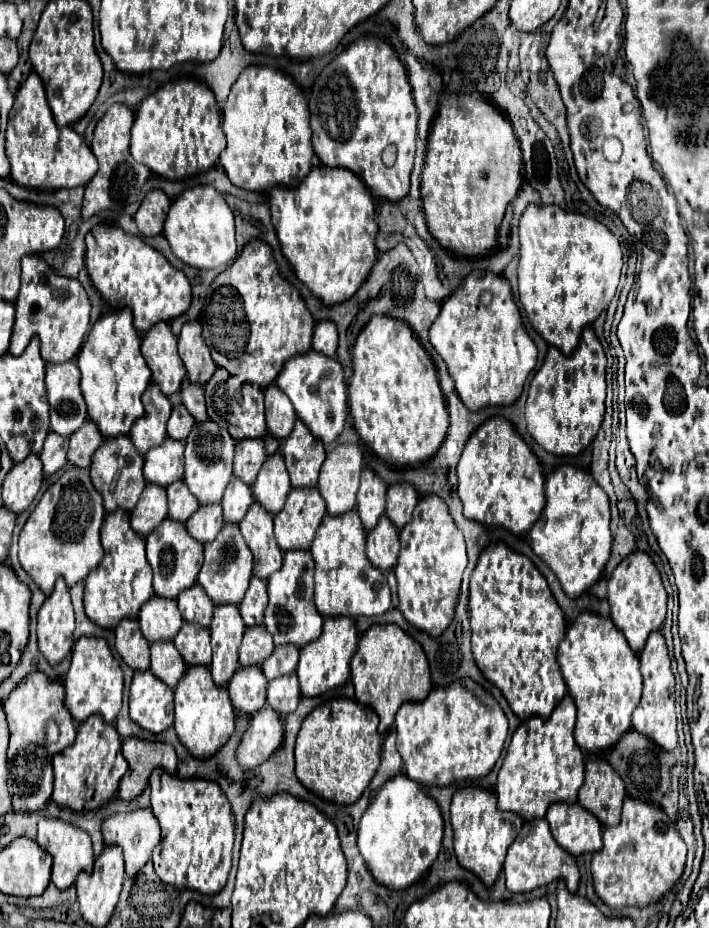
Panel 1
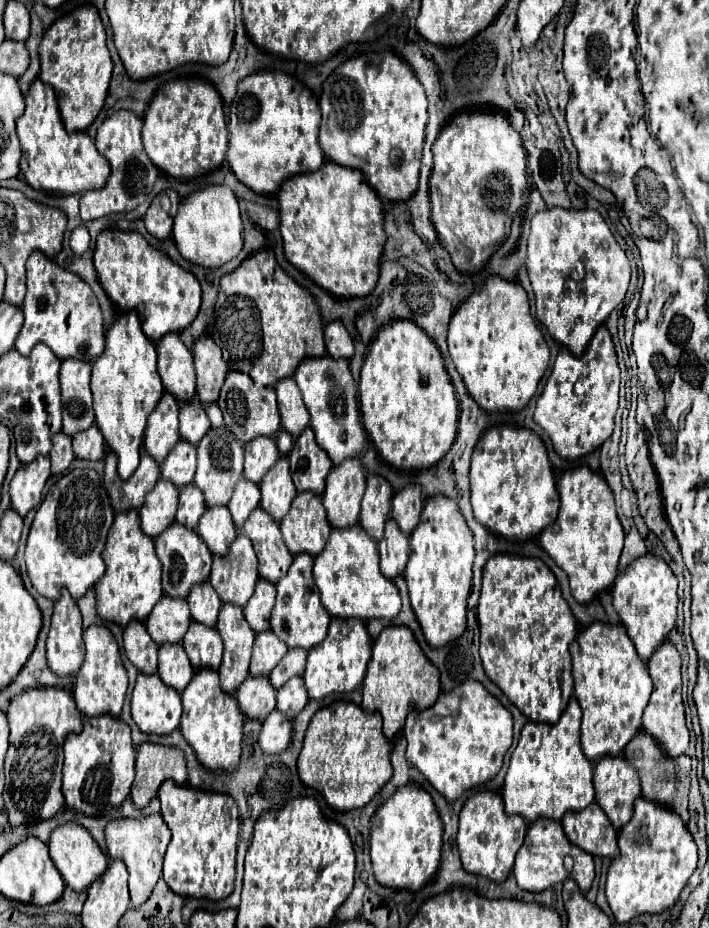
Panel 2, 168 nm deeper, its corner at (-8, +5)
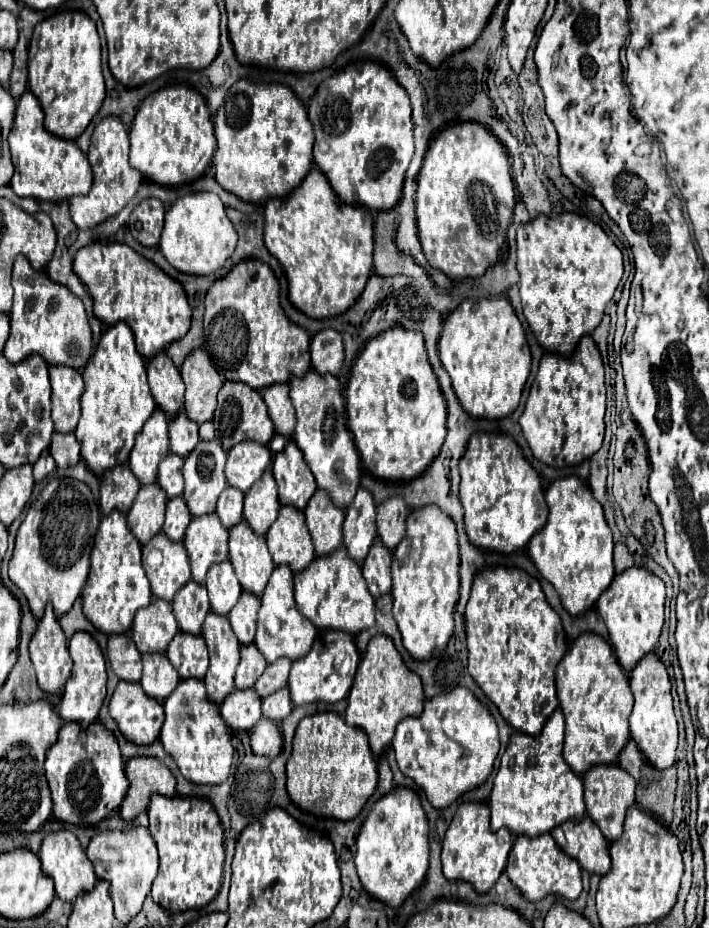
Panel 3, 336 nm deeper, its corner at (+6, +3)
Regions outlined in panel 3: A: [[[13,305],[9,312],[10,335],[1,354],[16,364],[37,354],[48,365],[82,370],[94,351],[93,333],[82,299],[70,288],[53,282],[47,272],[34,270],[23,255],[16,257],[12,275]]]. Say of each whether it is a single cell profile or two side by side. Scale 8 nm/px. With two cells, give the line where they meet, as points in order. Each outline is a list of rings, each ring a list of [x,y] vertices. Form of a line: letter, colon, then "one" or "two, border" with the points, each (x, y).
A: one

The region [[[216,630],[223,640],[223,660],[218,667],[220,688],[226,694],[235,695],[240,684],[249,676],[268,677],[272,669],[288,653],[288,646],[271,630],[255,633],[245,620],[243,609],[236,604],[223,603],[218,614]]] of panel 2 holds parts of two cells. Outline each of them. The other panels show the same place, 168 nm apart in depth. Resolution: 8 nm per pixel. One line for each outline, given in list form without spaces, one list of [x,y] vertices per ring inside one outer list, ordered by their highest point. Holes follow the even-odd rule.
[[[223,603],[216,630],[223,640],[223,660],[217,670],[220,688],[226,694],[235,695],[240,684],[249,677],[255,632],[249,628],[243,609],[230,603]]]
[[[271,630],[255,633],[249,676],[268,677],[272,669],[288,653],[288,646]]]

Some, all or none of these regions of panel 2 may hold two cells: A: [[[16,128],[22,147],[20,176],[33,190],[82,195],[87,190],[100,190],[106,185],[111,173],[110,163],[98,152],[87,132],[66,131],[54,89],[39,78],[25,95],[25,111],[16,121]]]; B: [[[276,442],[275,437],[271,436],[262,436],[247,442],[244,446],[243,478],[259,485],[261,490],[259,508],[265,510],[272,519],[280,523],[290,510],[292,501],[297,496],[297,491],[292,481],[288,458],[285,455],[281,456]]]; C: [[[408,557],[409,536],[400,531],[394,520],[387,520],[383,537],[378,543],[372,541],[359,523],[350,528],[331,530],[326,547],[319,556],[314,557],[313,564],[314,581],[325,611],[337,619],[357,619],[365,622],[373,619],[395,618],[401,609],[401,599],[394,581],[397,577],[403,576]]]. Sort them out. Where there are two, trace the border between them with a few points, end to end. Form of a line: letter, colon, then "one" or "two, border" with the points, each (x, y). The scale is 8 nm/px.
A: one
B: two, border (281, 457), (263, 476), (259, 485)
C: two, border (377, 543), (378, 567), (386, 577), (393, 581)

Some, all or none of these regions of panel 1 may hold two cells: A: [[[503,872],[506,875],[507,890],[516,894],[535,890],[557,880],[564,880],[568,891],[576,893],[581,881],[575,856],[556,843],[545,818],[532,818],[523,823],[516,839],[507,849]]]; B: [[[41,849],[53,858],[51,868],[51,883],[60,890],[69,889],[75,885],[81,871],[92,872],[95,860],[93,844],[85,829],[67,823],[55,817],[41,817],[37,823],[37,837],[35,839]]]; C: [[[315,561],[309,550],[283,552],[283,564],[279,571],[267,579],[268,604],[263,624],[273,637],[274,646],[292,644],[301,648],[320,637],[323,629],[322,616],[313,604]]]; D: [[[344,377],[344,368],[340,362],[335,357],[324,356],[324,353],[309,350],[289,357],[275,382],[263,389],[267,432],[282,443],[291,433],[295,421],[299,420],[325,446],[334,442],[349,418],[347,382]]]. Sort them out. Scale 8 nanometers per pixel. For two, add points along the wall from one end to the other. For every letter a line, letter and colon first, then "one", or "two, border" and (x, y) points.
A: one
B: one
C: one
D: two, border (273, 383), (287, 397), (297, 419)

